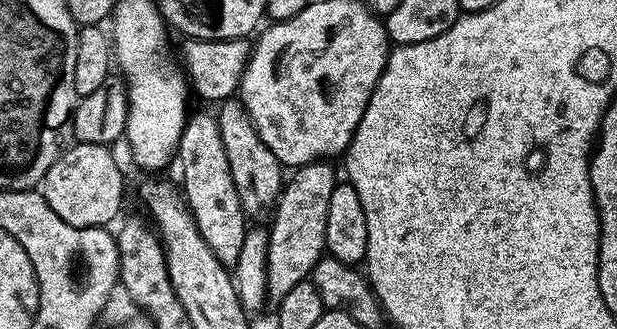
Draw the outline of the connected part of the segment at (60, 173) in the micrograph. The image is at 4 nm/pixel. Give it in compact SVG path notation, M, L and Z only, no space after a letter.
M77 141L70 144L55 159L55 163L51 163L39 189L44 193L51 211L55 211L55 215L59 215L63 223L71 223L80 229L95 229L108 226L108 221L116 222L122 216L120 213L121 200L125 197L125 177L117 166L117 157L113 151L107 145Z

